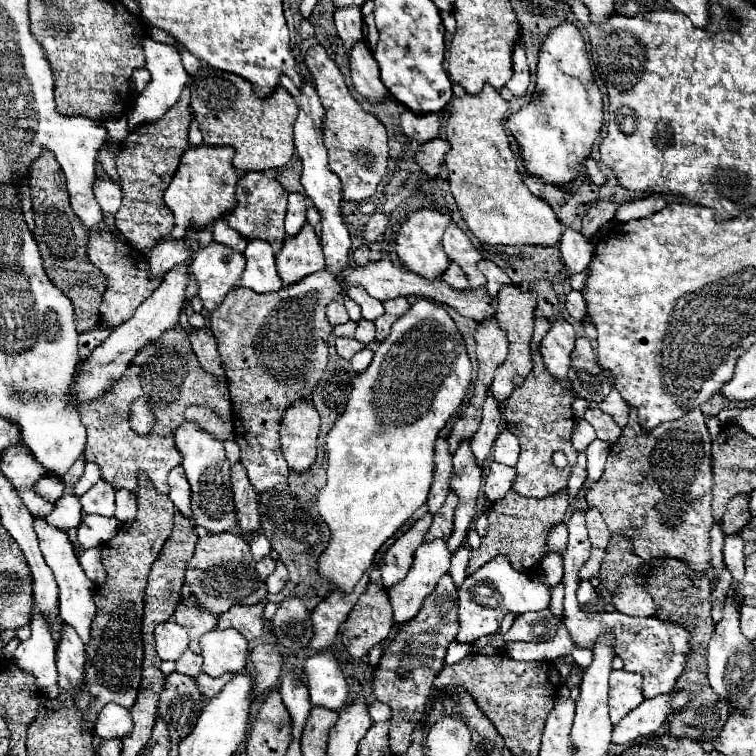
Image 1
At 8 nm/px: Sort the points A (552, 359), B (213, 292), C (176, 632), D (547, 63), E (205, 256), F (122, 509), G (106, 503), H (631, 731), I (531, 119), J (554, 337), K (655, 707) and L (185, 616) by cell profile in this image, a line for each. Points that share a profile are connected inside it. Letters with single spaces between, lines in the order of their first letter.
A J
B E
C
D I
F
G
H K
L

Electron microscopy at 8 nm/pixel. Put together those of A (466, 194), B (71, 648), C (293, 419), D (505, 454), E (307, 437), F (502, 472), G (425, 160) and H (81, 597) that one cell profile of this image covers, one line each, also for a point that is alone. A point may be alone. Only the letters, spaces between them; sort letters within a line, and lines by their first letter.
A
B
C E
D
F
G
H

